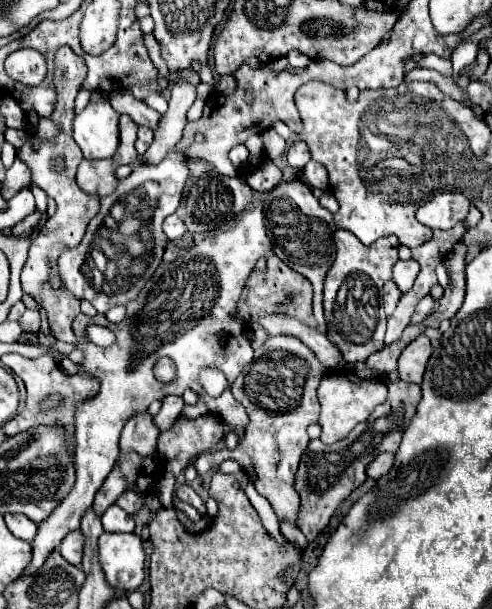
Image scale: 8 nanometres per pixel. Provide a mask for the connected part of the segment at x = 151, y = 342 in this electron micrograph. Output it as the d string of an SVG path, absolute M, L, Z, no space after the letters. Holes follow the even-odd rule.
M253 203L251 209L239 215L239 223L217 237L209 237L181 253L173 263L161 263L147 285L141 289L139 297L127 305L127 319L119 325L109 323L105 315L79 315L73 321L73 333L77 335L77 347L85 351L85 361L81 373L91 373L101 381L101 391L97 397L85 401L77 409L77 451L75 467L79 467L79 477L73 491L55 507L49 519L39 523L39 531L31 541L33 559L23 571L23 575L35 573L47 559L47 555L59 549L63 537L79 529L79 519L85 509L93 505L93 497L103 485L109 471L115 467L119 457L119 435L125 423L147 407L163 399L163 395L183 395L189 387L193 389L209 407L211 413L219 415L225 425L243 429L249 423L243 405L237 403L229 389L219 395L219 399L209 397L199 385L201 367L221 369L229 385L237 379L239 371L253 359L253 349L245 339L243 321L235 317L237 299L245 287L255 261L271 251L271 241L267 239L263 225L263 203ZM89 323L103 325L111 329L117 337L113 347L97 347L85 339L85 327ZM161 357L171 357L177 365L177 379L169 385L159 383L153 377L153 365Z

